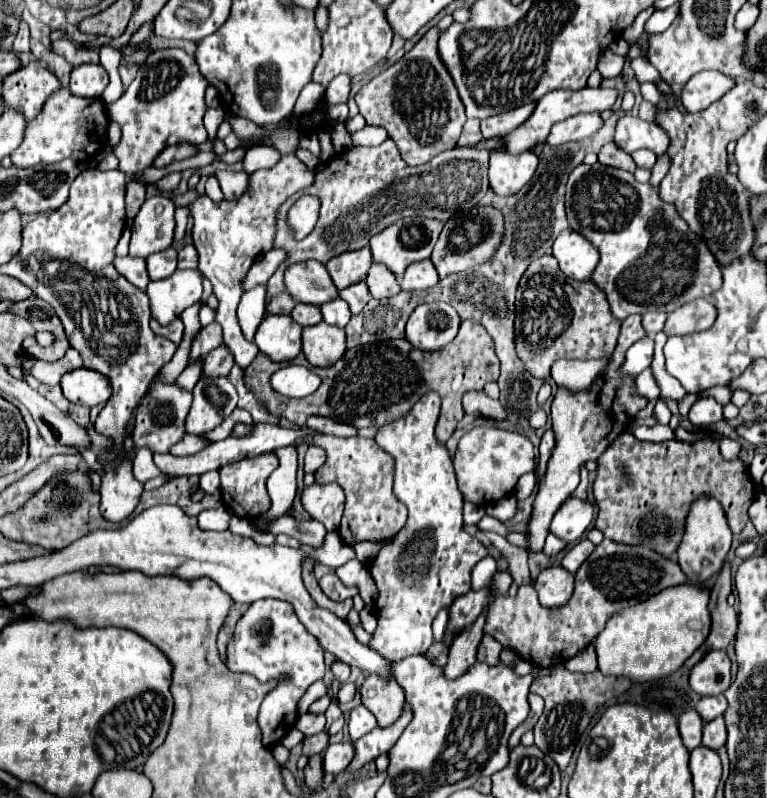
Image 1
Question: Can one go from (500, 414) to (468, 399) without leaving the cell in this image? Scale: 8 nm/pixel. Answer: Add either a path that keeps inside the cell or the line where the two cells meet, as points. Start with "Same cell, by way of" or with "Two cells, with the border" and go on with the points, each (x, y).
Same cell, by way of (482, 403)

